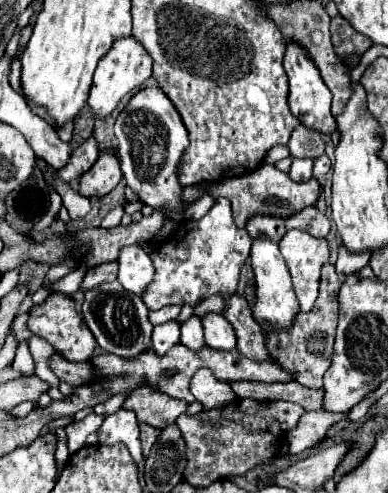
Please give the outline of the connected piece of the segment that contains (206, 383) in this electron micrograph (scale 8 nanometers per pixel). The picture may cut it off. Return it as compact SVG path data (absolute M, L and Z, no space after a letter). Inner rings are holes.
M201 367L191 379L191 393L205 409L217 409L235 399L235 393L227 383L219 383L211 369Z

